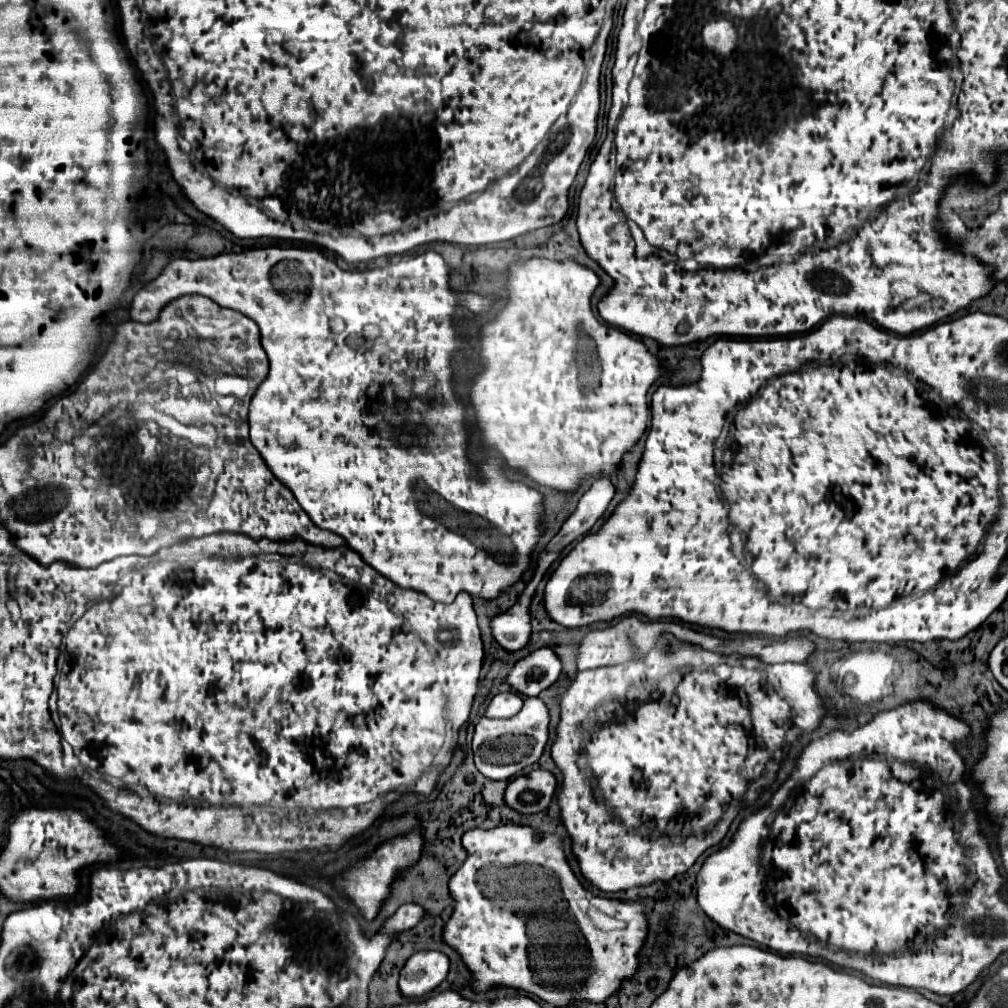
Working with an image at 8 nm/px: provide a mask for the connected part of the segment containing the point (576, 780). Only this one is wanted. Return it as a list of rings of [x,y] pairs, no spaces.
[[[662,636],[658,648],[650,652],[650,656],[624,666],[578,672],[574,684],[562,698],[562,722],[558,724],[558,738],[551,745],[551,757],[564,772],[564,784],[558,796],[560,818],[572,838],[572,850],[580,862],[584,878],[604,893],[646,886],[654,880],[668,882],[678,872],[686,872],[704,850],[722,842],[743,806],[736,800],[744,796],[752,780],[762,776],[772,752],[784,746],[784,732],[790,726],[790,708],[794,724],[788,734],[794,732],[794,740],[802,732],[818,728],[826,714],[822,698],[814,692],[814,672],[804,664],[768,666],[768,680],[772,686],[762,670],[732,668],[726,664],[710,670],[690,668],[666,674],[662,668],[666,668],[664,646],[668,642],[670,636]]]

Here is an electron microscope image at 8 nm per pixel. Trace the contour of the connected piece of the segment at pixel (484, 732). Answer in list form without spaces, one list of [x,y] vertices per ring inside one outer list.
[[[526,698],[524,708],[508,720],[490,720],[482,718],[476,724],[472,750],[476,768],[490,780],[510,780],[520,774],[524,768],[536,764],[548,742],[548,724],[550,714],[546,704],[540,698]]]

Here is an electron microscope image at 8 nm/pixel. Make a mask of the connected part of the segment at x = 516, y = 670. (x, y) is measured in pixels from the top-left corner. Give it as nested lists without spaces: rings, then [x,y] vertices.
[[[540,648],[518,660],[508,676],[508,684],[522,696],[538,696],[562,674],[562,662],[552,648]]]

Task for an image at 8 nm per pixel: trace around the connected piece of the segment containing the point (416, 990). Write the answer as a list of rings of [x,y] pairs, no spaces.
[[[418,952],[400,972],[400,992],[406,998],[420,998],[434,988],[448,974],[448,958],[442,952]]]

